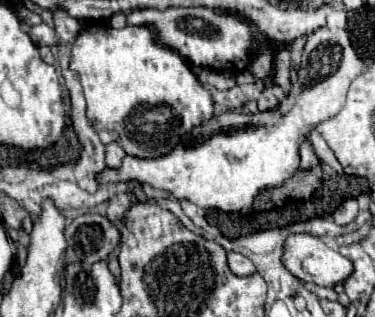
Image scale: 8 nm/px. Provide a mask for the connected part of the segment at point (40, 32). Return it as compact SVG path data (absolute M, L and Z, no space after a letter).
M45 23L35 25L29 35L31 35L31 39L33 39L37 45L55 45L55 43L57 43L57 39L55 39L55 35L53 35L53 29L47 27Z

